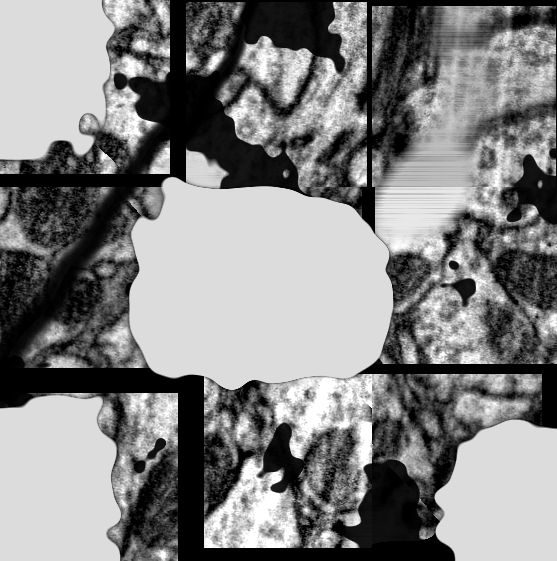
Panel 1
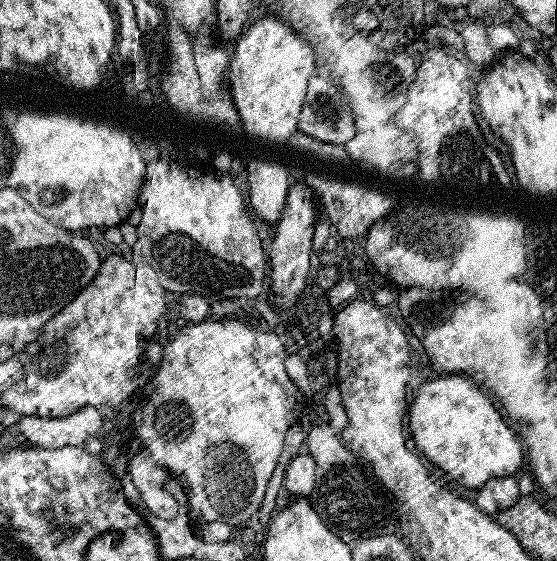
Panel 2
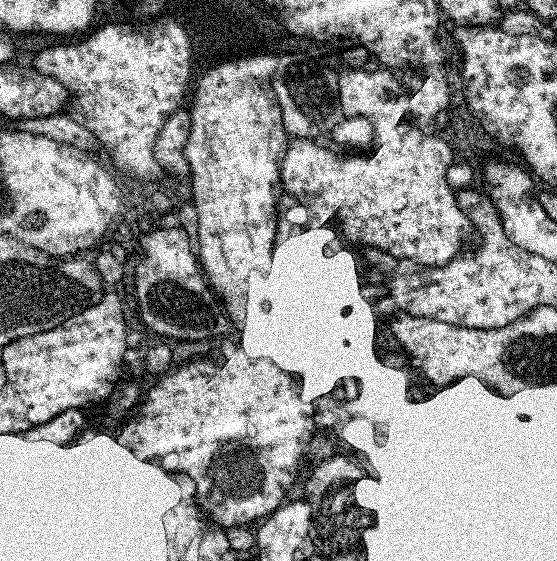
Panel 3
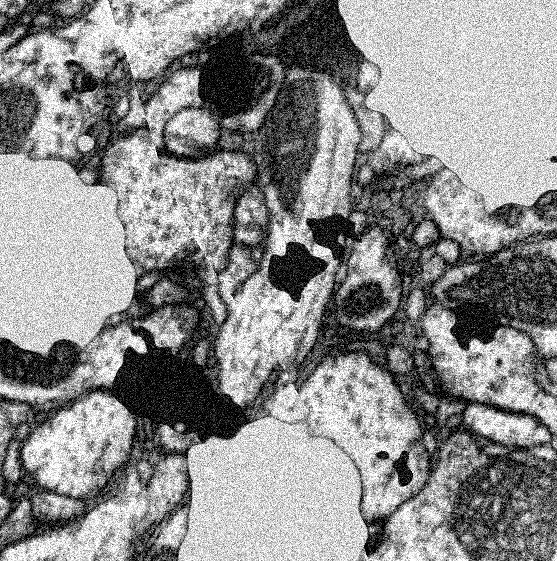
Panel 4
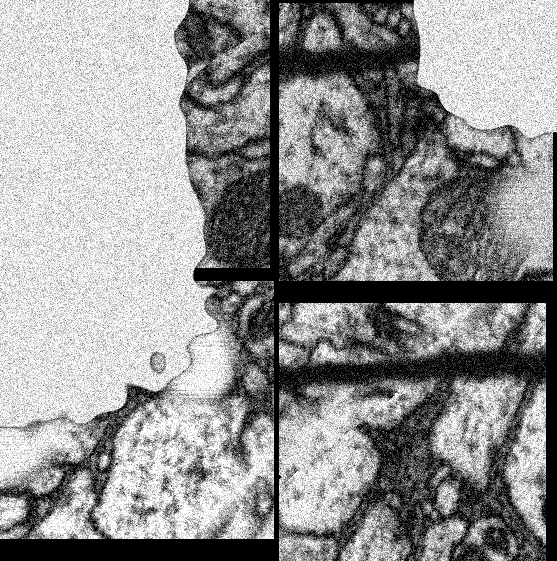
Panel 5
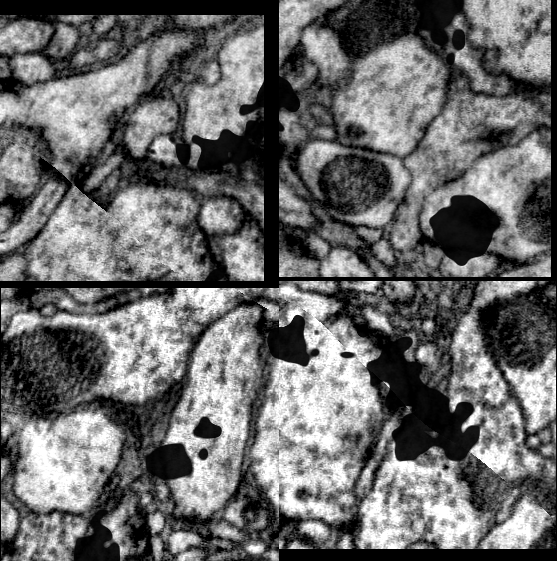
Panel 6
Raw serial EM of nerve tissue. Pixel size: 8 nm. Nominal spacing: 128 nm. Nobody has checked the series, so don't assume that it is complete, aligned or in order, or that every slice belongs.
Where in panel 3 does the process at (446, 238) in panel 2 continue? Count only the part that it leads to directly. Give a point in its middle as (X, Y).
(486, 287)

